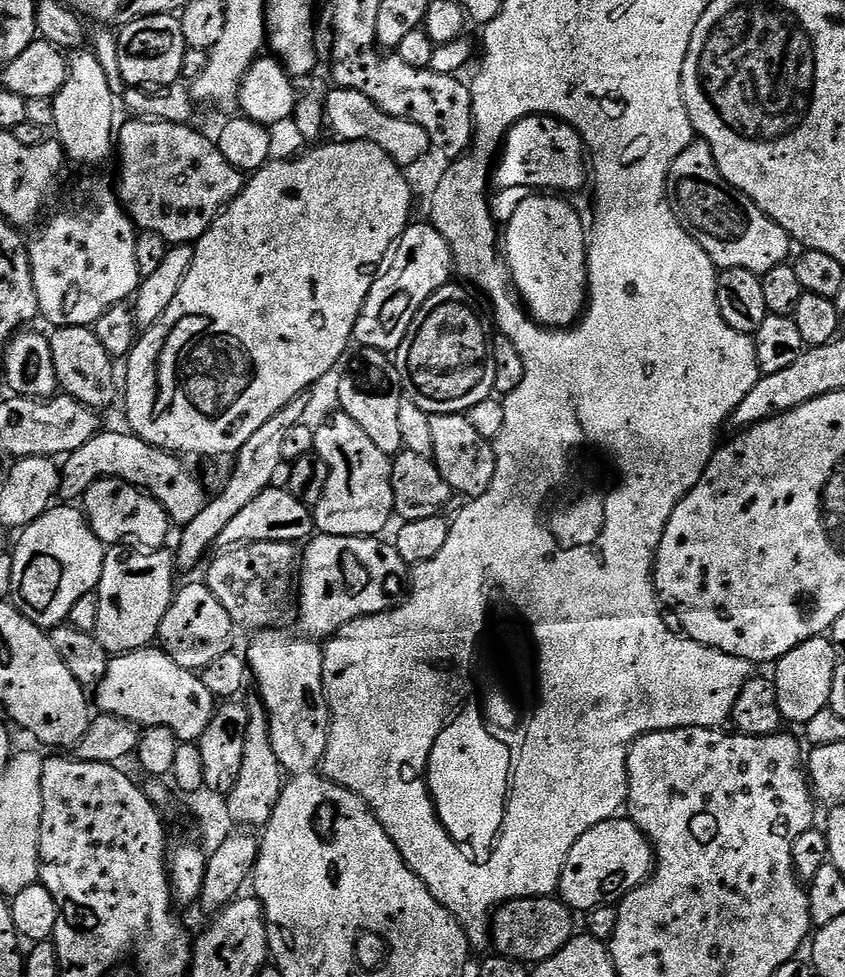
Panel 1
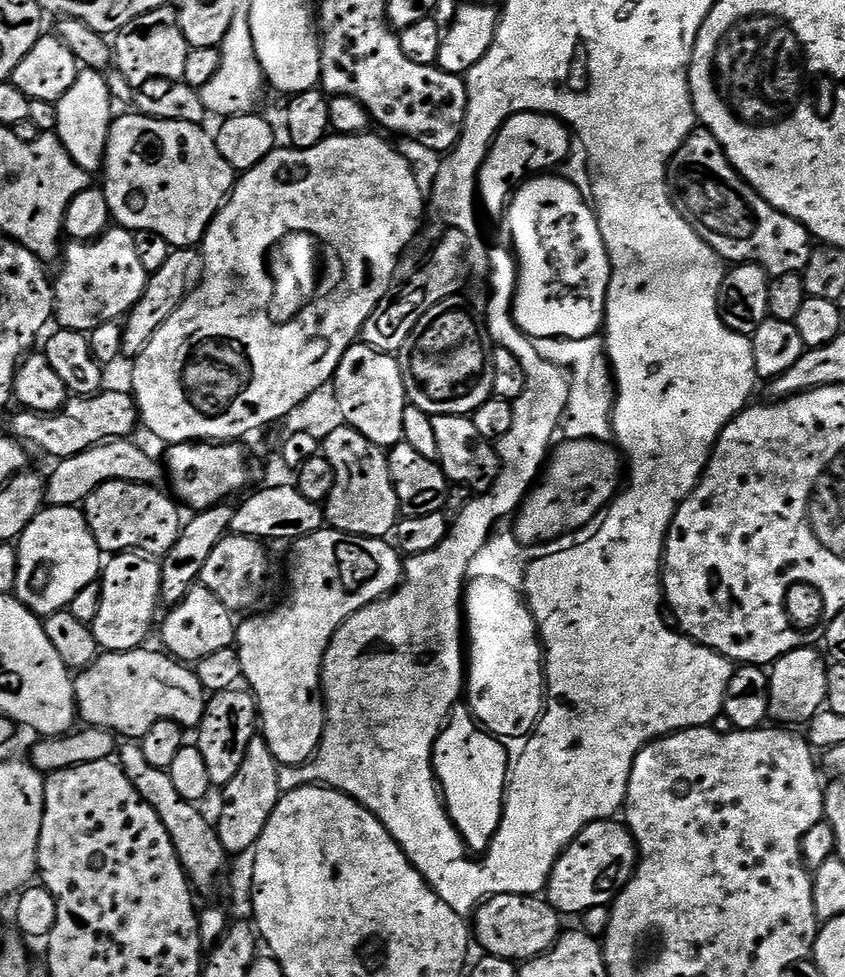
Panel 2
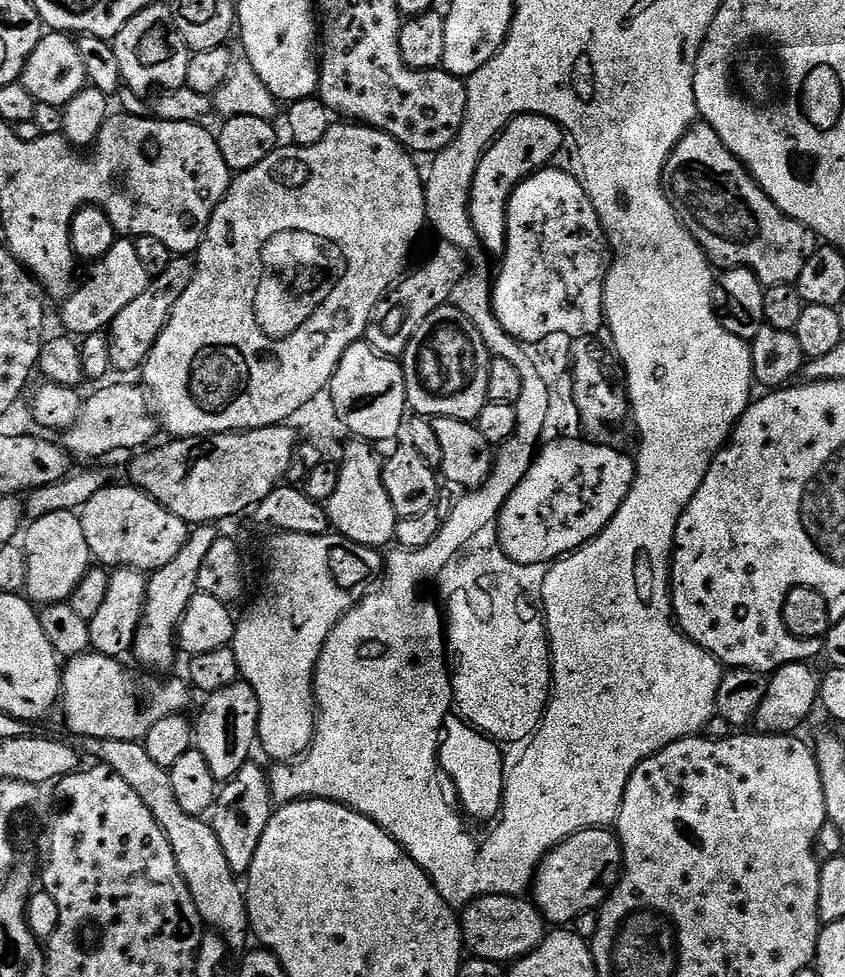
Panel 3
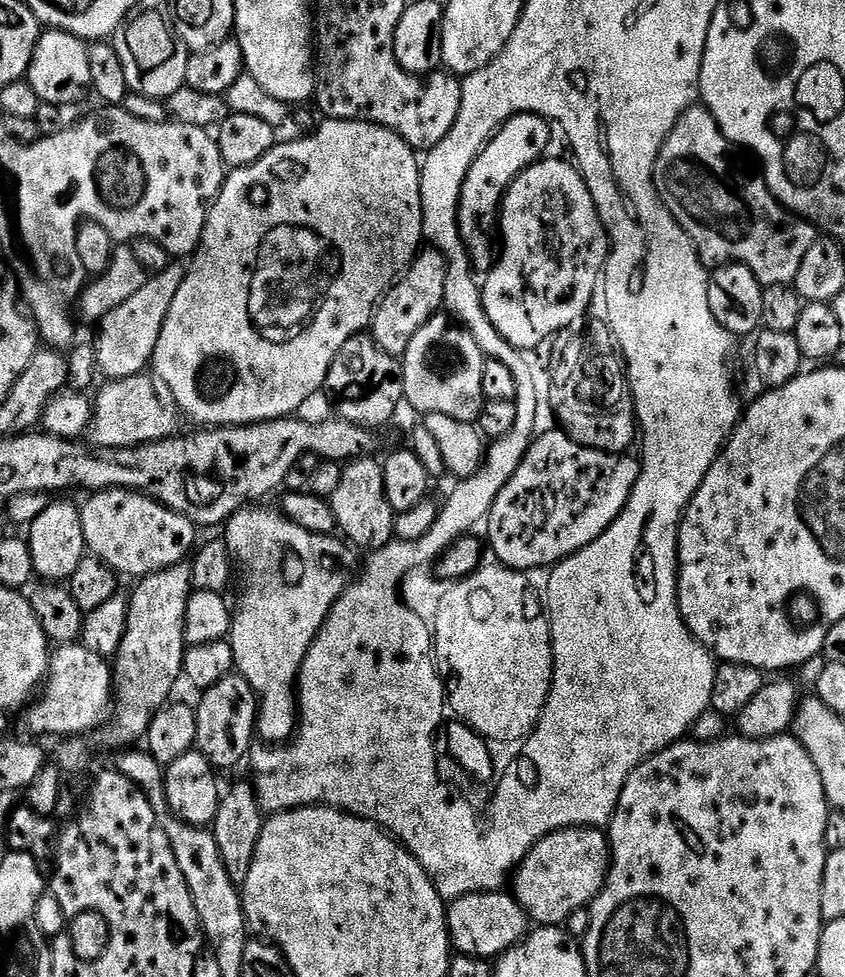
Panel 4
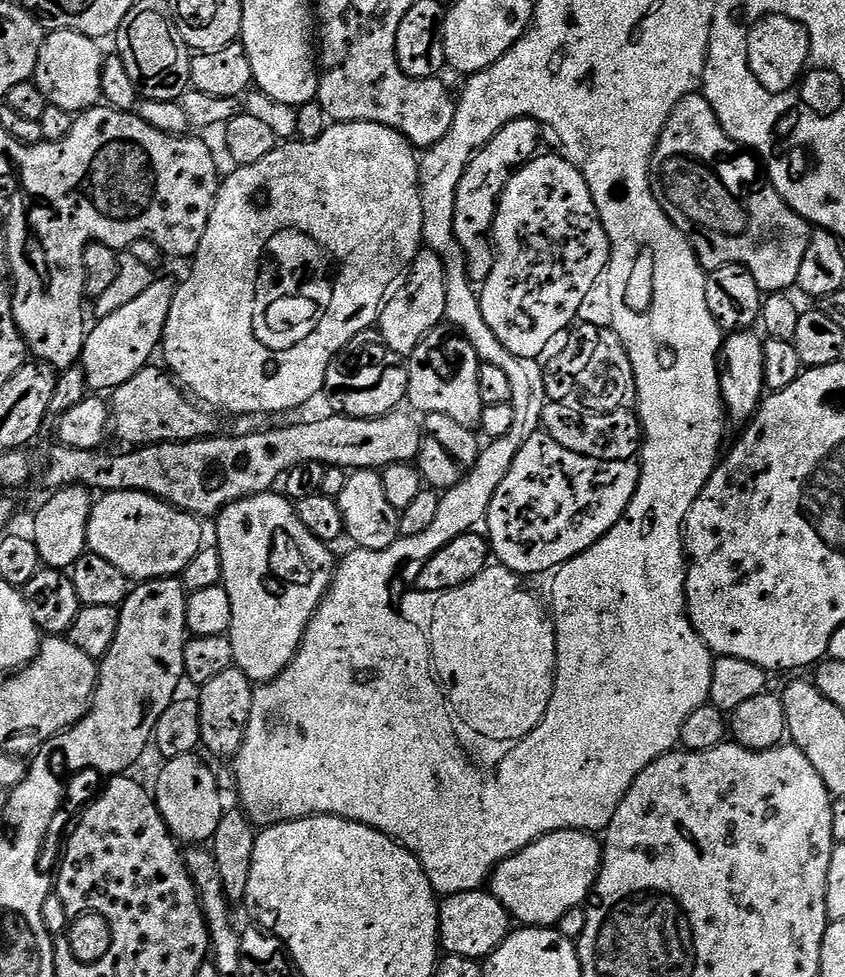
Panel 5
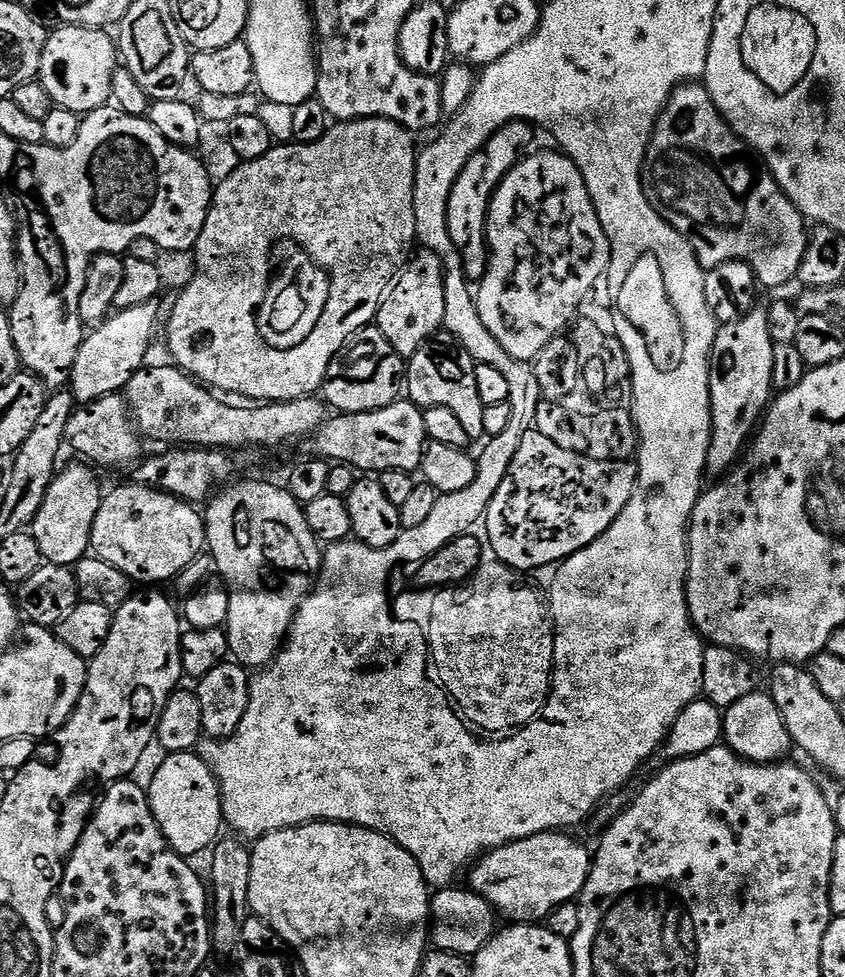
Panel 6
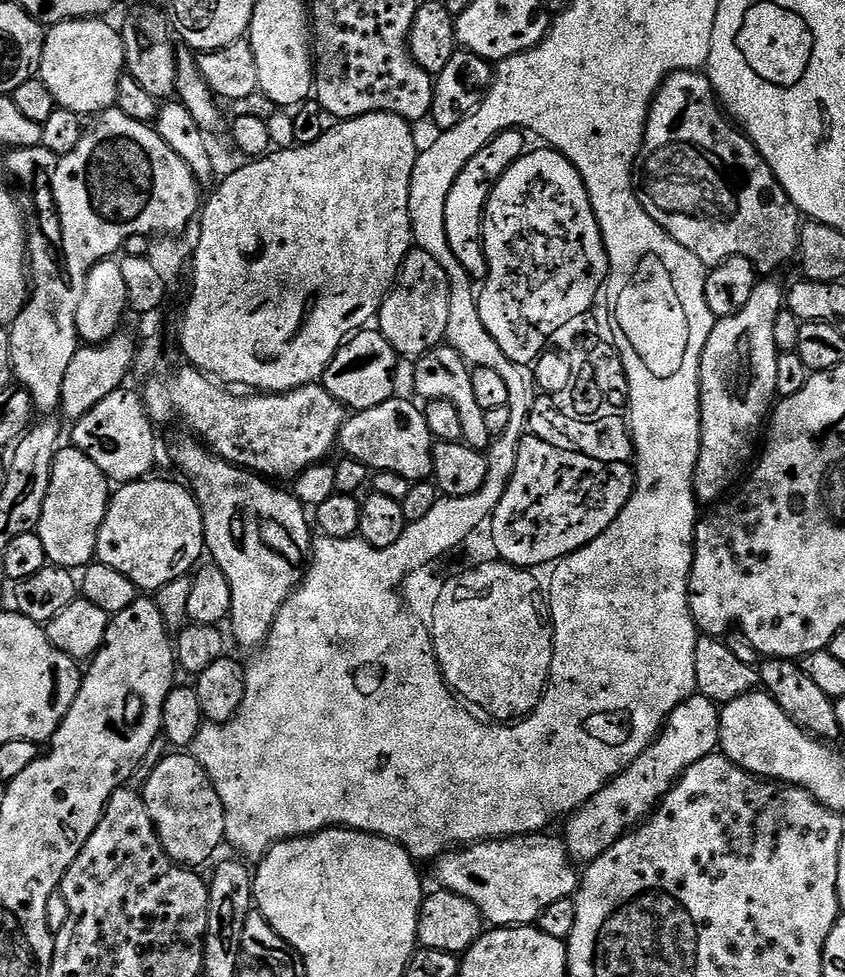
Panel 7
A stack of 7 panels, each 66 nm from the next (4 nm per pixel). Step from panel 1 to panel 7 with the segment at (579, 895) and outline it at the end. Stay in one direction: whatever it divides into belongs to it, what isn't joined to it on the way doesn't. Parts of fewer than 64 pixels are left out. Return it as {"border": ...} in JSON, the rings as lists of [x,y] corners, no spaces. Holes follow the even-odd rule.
{"border":[[[548,835],[505,836],[503,840],[482,840],[479,844],[449,850],[435,861],[436,880],[440,883],[437,885],[445,892],[462,894],[462,898],[470,898],[470,902],[478,906],[478,910],[489,925],[497,928],[535,925],[542,910],[546,910],[546,906],[569,899],[578,887],[578,868],[568,855],[568,848],[563,839],[556,837],[555,840]]]}

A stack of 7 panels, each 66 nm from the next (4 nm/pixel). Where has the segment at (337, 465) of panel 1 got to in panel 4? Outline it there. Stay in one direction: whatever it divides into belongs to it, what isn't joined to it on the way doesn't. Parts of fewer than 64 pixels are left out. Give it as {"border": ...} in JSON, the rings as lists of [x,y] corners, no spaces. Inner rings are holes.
{"border":[[[366,455],[347,461],[343,465],[342,482],[330,498],[337,529],[341,533],[344,531],[343,535],[357,549],[385,548],[386,545],[393,543],[396,535],[396,513],[393,512],[390,502],[386,502],[384,465],[379,459],[372,459],[371,455]]]}

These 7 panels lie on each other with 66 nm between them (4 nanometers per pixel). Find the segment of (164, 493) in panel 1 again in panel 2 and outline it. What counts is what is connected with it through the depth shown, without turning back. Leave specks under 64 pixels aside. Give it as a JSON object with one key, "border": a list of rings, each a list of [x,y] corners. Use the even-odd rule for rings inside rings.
{"border":[[[135,439],[110,440],[94,446],[90,450],[82,450],[82,454],[74,454],[70,458],[59,461],[52,472],[52,477],[47,477],[44,486],[44,499],[47,507],[57,508],[66,506],[74,508],[83,505],[84,500],[98,486],[106,482],[130,482],[131,484],[159,485],[162,480],[162,464],[155,460],[144,448],[135,444]]]}

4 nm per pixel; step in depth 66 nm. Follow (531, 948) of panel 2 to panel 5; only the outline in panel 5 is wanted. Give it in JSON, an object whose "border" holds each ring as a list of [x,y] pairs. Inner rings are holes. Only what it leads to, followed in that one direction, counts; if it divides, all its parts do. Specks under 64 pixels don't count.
{"border":[[[488,890],[443,897],[440,905],[440,946],[444,952],[483,961],[513,931],[514,921],[497,896]]]}

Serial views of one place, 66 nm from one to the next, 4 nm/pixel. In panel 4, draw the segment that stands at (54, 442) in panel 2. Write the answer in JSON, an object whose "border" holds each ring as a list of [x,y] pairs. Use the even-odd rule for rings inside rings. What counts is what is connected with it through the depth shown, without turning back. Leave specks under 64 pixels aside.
{"border":[[[141,374],[121,380],[108,380],[105,385],[105,388],[94,396],[92,406],[90,437],[92,436],[91,443],[95,447],[133,448],[139,444],[168,440],[177,435],[177,413],[164,405],[165,397],[151,375]]]}

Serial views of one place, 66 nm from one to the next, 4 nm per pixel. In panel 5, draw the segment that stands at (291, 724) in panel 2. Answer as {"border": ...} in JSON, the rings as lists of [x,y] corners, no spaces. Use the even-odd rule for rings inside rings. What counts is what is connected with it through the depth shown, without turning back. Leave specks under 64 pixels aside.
{"border":[[[276,490],[260,492],[257,496],[247,496],[226,505],[214,523],[214,547],[222,558],[222,587],[226,594],[230,594],[230,626],[226,635],[234,646],[232,663],[239,666],[250,681],[273,680],[296,657],[312,615],[318,610],[336,575],[337,557],[332,557],[333,549],[329,545],[323,544],[317,536],[310,534],[310,530],[306,530],[306,526],[302,526],[295,503]]]}

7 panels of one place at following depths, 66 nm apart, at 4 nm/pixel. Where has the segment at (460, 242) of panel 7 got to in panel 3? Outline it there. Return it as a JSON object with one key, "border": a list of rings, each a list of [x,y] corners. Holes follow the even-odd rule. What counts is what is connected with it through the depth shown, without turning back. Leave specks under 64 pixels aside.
{"border":[[[524,108],[524,112],[504,116],[504,124],[484,140],[484,148],[480,148],[480,156],[476,156],[476,168],[472,168],[472,180],[468,180],[470,231],[477,236],[473,237],[485,253],[505,251],[508,200],[512,192],[519,184],[547,171],[557,171],[587,186],[588,140],[580,140],[580,132],[572,132],[564,120],[548,120],[546,114],[536,112],[536,108]]]}

